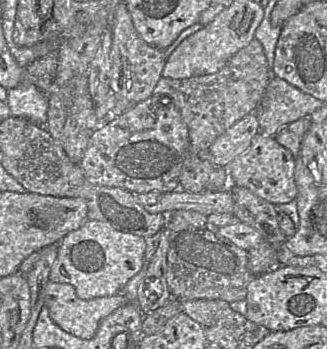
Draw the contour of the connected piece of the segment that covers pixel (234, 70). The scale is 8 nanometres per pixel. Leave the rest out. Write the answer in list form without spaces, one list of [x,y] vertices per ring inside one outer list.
[[[254,38],[235,53],[218,72],[184,79],[162,77],[155,86],[154,95],[169,97],[176,106],[188,127],[189,150],[206,150],[234,123],[255,111],[270,75],[271,69],[263,46]]]

